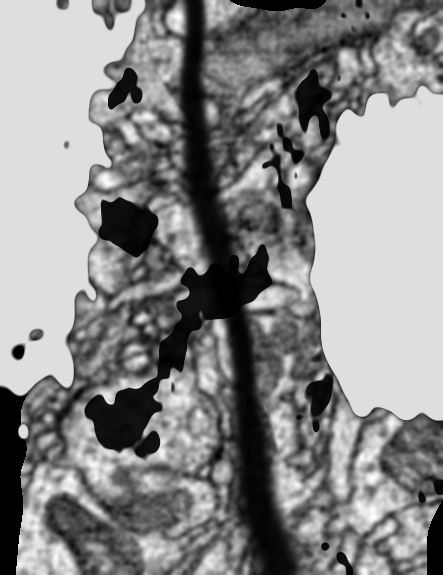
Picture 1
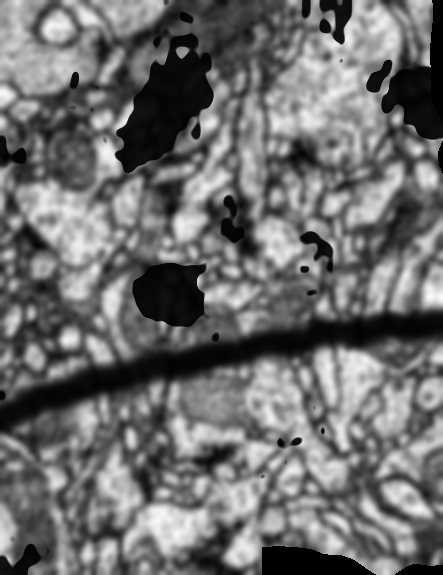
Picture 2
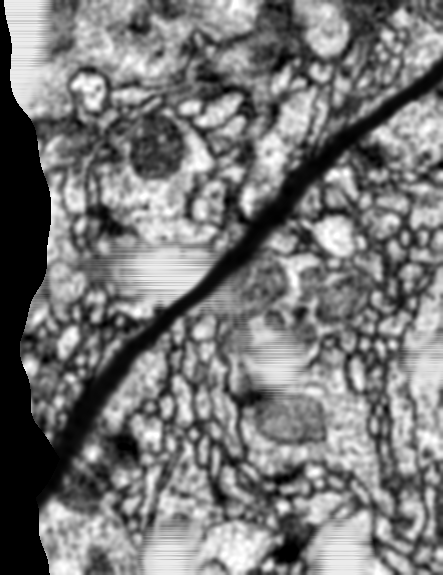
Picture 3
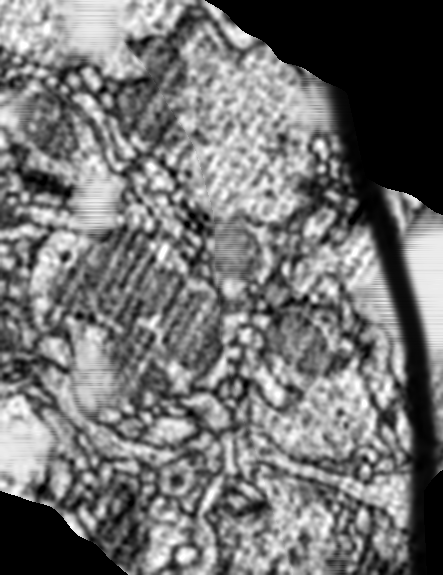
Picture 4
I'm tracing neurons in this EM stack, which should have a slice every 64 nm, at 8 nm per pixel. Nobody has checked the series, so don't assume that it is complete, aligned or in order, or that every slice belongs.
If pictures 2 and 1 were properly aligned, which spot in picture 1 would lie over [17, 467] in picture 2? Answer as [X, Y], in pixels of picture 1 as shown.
[103, 536]

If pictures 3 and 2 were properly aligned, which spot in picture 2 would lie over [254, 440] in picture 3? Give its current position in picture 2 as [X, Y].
[184, 420]

